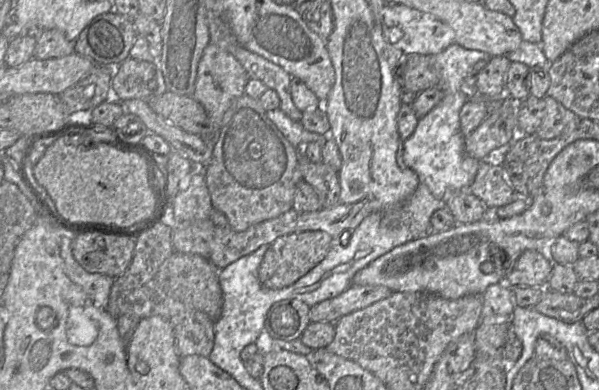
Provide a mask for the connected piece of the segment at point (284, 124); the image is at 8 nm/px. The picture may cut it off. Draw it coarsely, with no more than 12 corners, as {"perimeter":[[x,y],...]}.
{"perimeter":[[279,108],[266,115],[296,149],[322,146],[327,135],[307,131]]}

